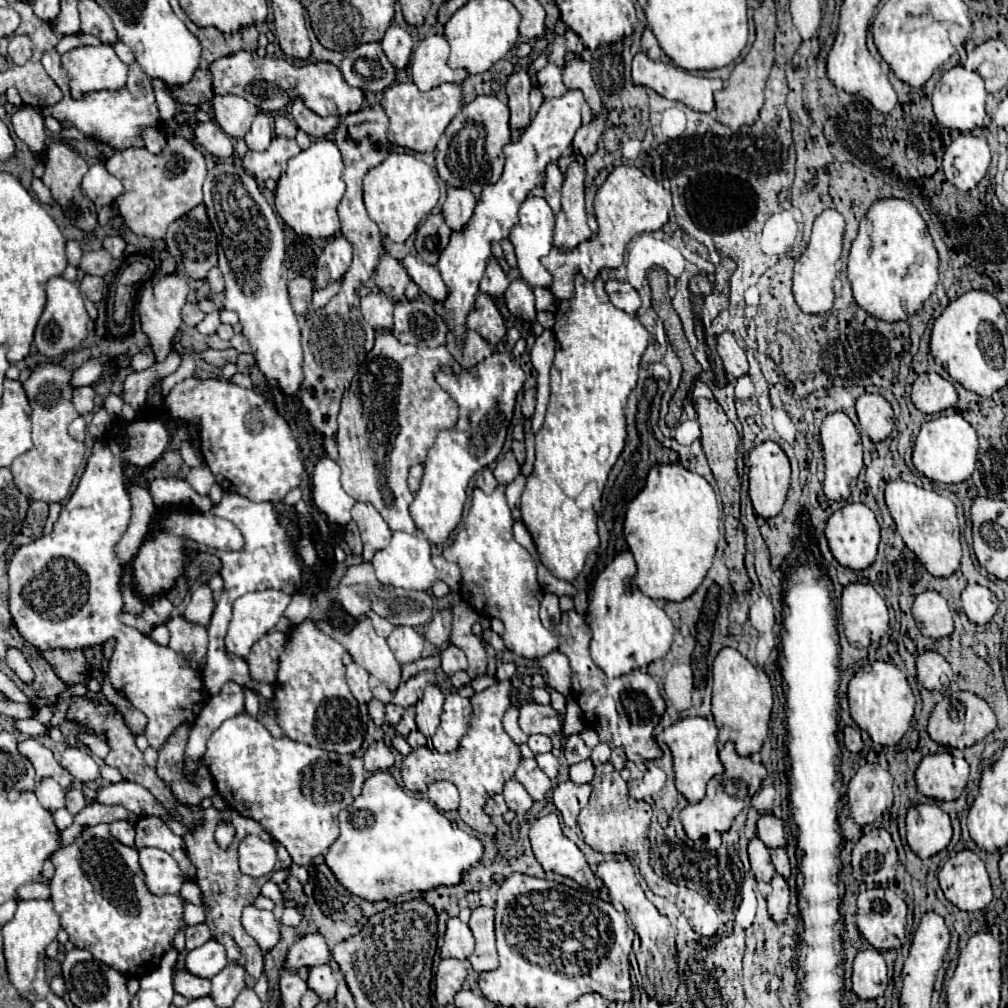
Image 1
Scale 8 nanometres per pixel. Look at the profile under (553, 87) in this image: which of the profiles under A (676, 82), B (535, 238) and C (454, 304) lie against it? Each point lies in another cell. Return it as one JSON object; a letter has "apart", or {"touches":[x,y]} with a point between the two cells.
{"A":"apart","B":"apart","C":{"touches":[556,96]}}

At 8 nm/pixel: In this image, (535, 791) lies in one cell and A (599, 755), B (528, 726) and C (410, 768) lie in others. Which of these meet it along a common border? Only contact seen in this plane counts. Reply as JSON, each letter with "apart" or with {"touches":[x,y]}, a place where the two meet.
{"A":"apart","B":"apart","C":{"touches":[517,767]}}

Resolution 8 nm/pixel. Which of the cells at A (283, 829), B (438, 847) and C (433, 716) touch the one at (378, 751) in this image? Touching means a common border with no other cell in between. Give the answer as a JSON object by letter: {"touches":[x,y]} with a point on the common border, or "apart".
{"A":{"touches":[365,767]},"B":{"touches":[378,770]},"C":"apart"}

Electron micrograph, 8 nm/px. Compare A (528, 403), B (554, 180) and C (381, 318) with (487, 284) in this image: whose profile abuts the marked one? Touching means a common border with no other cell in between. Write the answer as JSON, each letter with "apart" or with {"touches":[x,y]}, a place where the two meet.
{"A":"apart","B":"apart","C":"apart"}

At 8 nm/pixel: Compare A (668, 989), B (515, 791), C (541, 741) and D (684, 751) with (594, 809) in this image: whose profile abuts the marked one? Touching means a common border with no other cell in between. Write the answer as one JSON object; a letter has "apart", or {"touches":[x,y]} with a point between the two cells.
{"A":{"touches":[633,866]},"B":"apart","C":"apart","D":"apart"}

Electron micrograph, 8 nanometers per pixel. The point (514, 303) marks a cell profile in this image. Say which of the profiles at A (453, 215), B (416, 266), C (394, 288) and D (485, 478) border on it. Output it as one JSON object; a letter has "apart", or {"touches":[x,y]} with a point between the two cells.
{"A":"apart","B":"apart","C":"apart","D":"apart"}

